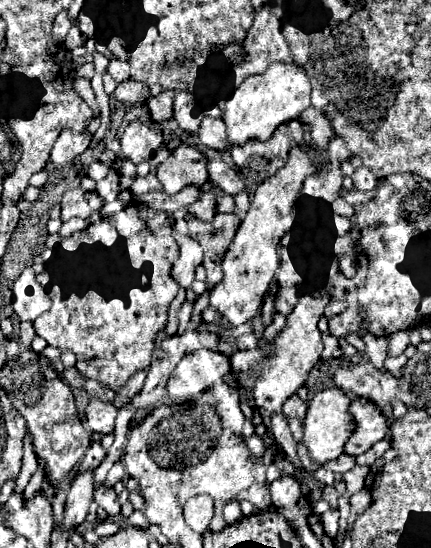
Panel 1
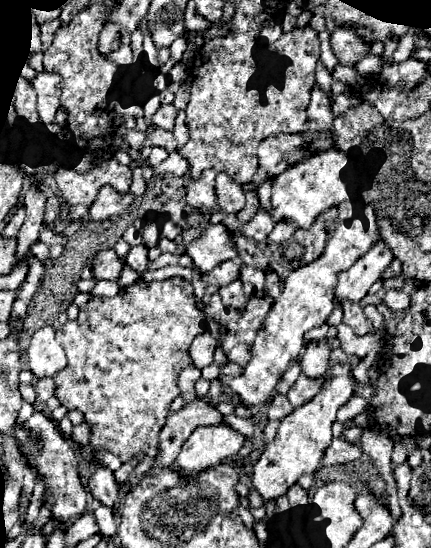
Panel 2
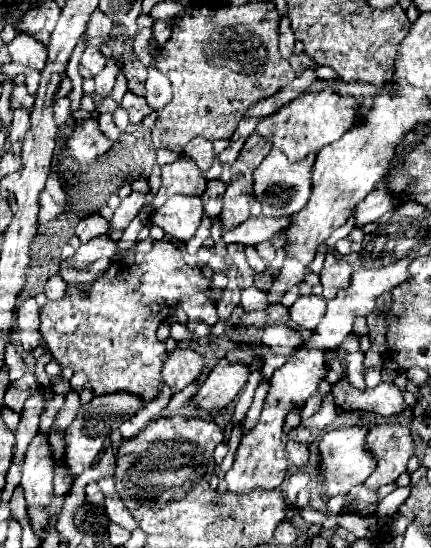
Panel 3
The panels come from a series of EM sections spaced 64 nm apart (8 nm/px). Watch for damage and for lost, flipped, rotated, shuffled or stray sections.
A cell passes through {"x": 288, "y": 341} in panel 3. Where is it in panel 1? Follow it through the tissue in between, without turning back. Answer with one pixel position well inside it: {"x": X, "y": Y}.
{"x": 288, "y": 299}

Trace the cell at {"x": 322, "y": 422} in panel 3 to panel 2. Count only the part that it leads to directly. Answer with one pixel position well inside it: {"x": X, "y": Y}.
{"x": 340, "y": 451}

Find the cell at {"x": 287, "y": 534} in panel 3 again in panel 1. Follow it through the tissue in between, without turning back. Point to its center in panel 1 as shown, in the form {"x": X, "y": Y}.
{"x": 285, "y": 492}

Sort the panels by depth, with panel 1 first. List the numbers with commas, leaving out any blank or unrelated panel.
1, 2, 3

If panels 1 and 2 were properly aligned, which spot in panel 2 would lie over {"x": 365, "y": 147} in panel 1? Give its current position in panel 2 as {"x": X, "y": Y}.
{"x": 400, "y": 249}

